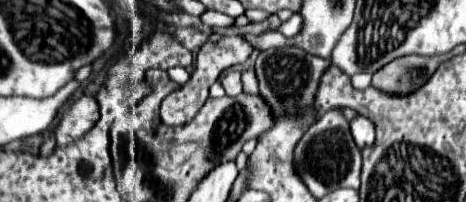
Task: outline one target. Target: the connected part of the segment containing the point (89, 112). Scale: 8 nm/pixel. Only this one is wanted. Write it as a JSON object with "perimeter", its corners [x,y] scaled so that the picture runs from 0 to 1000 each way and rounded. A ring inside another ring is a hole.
{"perimeter":[[[200,475],[165,485],[131,574],[122,624],[122,723],[148,723],[161,693],[178,683],[212,594],[212,515]]]}

